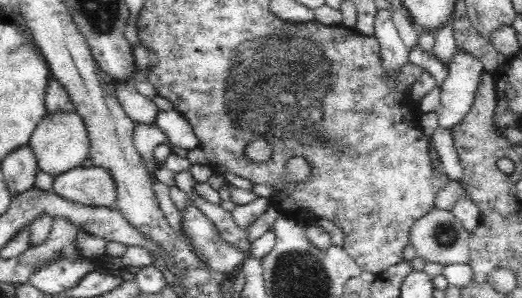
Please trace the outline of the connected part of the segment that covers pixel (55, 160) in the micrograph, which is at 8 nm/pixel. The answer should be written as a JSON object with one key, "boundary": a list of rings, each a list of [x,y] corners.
{"boundary":[[[58,110],[56,113],[47,113],[38,123],[38,127],[32,132],[29,146],[37,157],[38,169],[52,177],[58,177],[58,174],[66,173],[66,170],[80,167],[89,158],[89,131],[80,114],[62,113],[62,110]]]}

